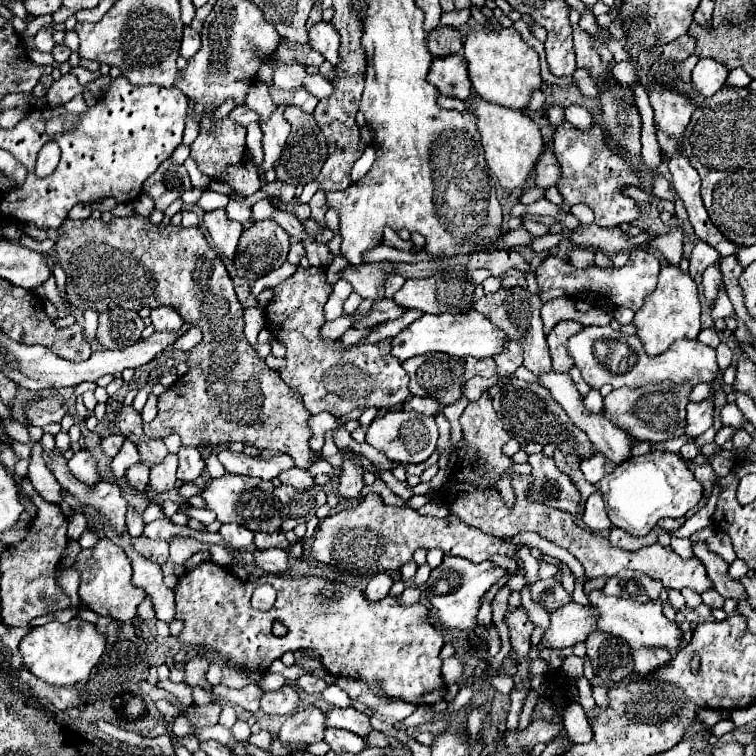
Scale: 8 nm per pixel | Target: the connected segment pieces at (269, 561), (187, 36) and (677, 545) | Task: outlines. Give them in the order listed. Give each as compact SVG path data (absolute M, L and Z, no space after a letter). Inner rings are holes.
M266 549L266 551L254 551L258 567L264 569L264 573L272 575L284 575L290 571L288 553L282 549Z
M186 25L186 27L184 27L184 37L182 37L180 55L182 55L184 59L190 59L198 49L200 49L200 35L198 35L190 25Z
M672 539L672 551L676 551L682 559L692 559L692 551L690 551L690 541L688 539Z

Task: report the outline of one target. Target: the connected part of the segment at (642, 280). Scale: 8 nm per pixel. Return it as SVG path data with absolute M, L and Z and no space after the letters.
M636 247L630 253L628 263L618 269L616 267L604 269L598 265L580 269L558 255L548 255L536 269L536 283L540 289L538 295L544 303L550 299L556 299L556 297L578 297L578 299L588 299L588 301L606 297L606 305L610 305L610 307L628 307L632 311L638 311L642 307L644 299L654 291L658 275L660 275L660 261L650 251Z

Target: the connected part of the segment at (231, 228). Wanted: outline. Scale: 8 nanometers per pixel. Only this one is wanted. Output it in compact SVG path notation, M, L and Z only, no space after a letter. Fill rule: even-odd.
M216 209L216 211L210 211L204 215L204 225L206 225L216 249L220 249L220 253L232 261L236 255L238 239L244 231L242 223L228 219L224 209Z

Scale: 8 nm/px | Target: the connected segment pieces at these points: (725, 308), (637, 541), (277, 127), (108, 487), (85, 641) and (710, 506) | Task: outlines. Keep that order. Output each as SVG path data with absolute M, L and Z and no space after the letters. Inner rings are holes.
M722 285L722 291L718 291L718 295L716 295L716 299L714 299L714 303L712 303L712 319L716 321L716 319L724 319L724 317L732 317L732 303L730 303L730 299L728 299L728 295L726 295L726 285Z
M612 527L612 531L610 531L610 537L608 537L608 539L610 539L610 543L612 543L614 547L626 549L626 551L640 551L642 547L654 545L654 543L658 541L658 529L650 531L650 533L648 533L648 535L644 535L644 537L634 537L634 535L630 535L630 533L622 531L622 529Z
M278 107L268 121L260 121L260 127L262 127L262 133L264 133L264 139L262 139L264 159L260 163L260 169L264 173L274 169L274 165L280 159L280 153L282 153L282 149L286 145L288 133L290 133L290 125L282 117L282 111L284 111L284 107Z
M50 433L42 435L42 445L44 445L44 457L46 463L50 467L50 471L54 473L54 477L58 479L58 483L70 493L74 495L78 501L82 501L84 505L96 509L102 517L108 519L110 527L116 531L118 537L124 535L126 529L126 511L128 511L128 503L124 501L120 487L116 483L108 483L108 481L98 481L94 487L86 487L86 483L74 479L66 467L66 459L58 457L54 461L48 461L50 451L56 447L54 445L54 437Z
M72 619L68 623L46 623L42 627L34 627L28 635L20 641L20 655L22 655L22 669L30 671L38 679L46 681L54 687L74 685L78 681L88 679L92 667L100 661L106 647L104 633L96 629L94 623Z
M717 479L714 482L712 497L710 497L706 506L704 506L691 518L687 519L679 529L676 529L676 531L670 531L670 537L689 538L696 531L711 525L719 494L720 484Z

